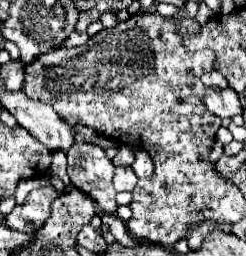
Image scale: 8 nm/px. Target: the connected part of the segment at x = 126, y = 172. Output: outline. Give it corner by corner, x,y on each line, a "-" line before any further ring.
115,167
113,185
117,191
133,191
133,187
137,185
137,175
131,167

